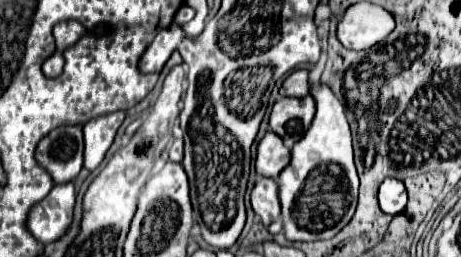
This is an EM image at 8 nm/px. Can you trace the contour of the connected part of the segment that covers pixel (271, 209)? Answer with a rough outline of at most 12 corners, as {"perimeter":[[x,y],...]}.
{"perimeter":[[258,178],[250,204],[264,226],[280,216],[278,186]]}

